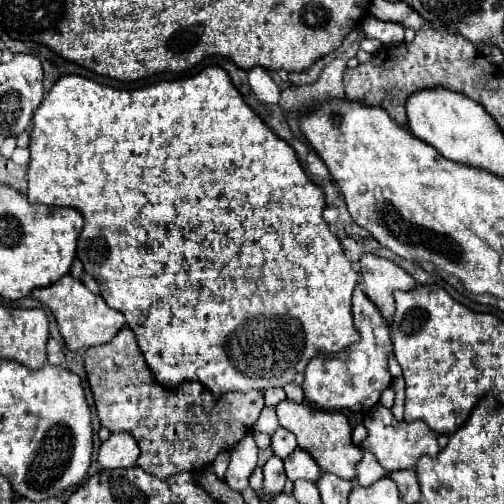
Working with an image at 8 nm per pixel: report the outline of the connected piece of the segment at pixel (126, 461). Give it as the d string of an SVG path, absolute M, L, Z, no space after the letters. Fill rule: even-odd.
M110 434L106 442L102 442L98 450L98 464L102 468L130 468L138 460L138 444L130 434Z

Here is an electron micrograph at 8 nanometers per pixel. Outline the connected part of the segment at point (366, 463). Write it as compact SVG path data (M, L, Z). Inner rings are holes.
M364 452L364 458L362 458L362 462L358 464L356 484L368 486L368 484L374 484L376 480L380 480L380 478L384 478L384 476L388 476L388 474L390 474L390 472L378 464L378 460L374 458L374 454ZM362 472L364 472L364 474L362 474Z

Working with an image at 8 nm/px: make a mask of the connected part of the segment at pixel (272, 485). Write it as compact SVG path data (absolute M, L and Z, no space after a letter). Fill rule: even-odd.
M272 456L268 458L268 462L262 468L264 472L264 488L270 494L278 494L284 490L284 482L286 482L286 474L284 474L284 464L282 458Z

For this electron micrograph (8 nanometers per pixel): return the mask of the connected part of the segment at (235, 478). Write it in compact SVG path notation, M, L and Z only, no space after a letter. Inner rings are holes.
M246 434L246 438L242 438L242 442L238 442L238 446L234 446L234 450L230 452L230 466L224 476L226 484L238 492L248 488L248 478L254 472L256 462L258 446L254 442L254 436Z

